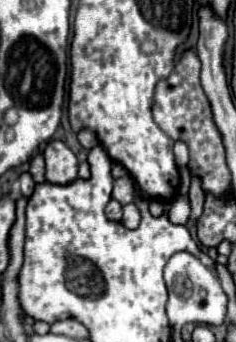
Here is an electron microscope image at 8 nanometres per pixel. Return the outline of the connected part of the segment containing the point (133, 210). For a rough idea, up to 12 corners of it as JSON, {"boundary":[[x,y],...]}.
{"boundary":[[135,203],[123,207],[123,225],[135,229],[141,221]]}

